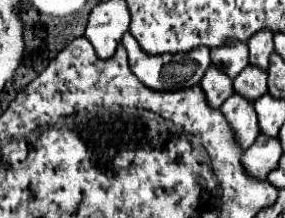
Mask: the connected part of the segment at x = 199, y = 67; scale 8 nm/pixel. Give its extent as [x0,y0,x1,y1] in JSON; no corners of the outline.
[123,33,211,91]

